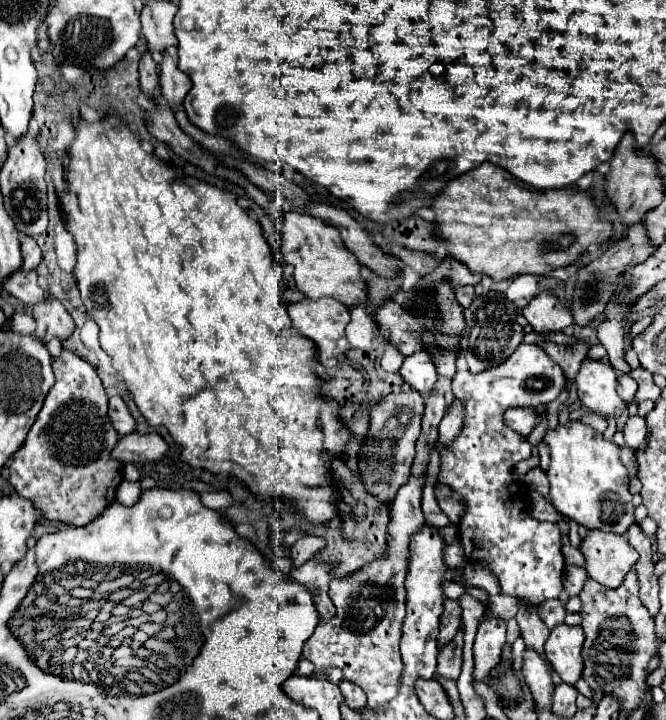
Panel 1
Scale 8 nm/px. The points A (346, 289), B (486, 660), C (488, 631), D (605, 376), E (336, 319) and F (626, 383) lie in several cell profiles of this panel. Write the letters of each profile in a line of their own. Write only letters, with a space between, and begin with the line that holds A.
A
B C
D
E
F

